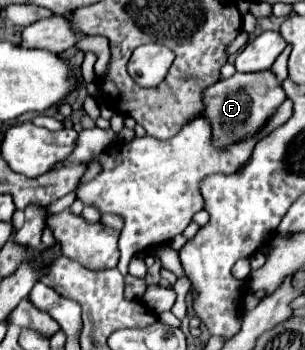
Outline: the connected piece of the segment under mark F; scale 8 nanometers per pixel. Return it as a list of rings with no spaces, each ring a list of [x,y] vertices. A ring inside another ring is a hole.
[[[270,71],[234,73],[230,79],[220,79],[218,83],[206,87],[202,93],[202,117],[208,119],[212,127],[212,145],[218,151],[226,151],[234,143],[256,137],[284,99],[286,95]]]

